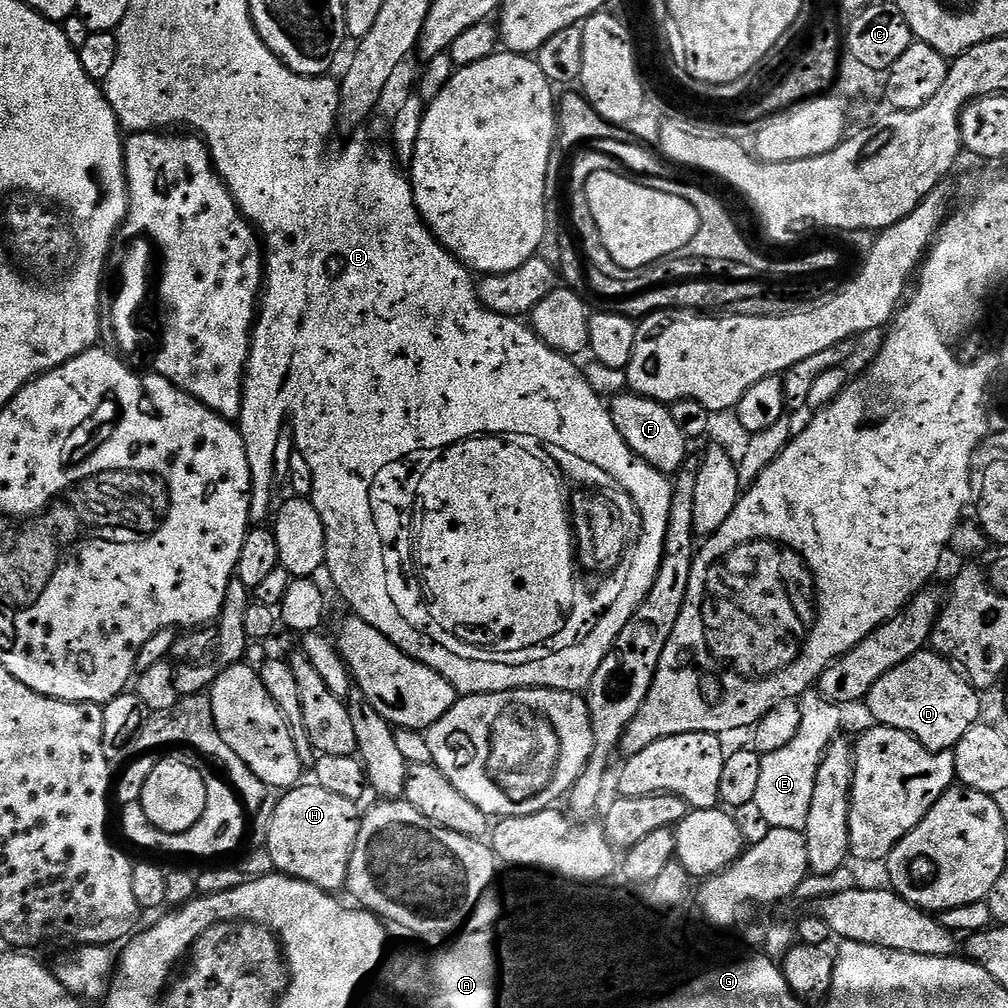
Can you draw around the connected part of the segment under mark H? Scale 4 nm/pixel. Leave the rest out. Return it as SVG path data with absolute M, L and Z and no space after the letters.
M301 782L281 796L268 820L266 847L273 869L281 876L310 882L326 893L339 893L348 882L350 854L360 829L362 812L357 801L330 794L314 782Z

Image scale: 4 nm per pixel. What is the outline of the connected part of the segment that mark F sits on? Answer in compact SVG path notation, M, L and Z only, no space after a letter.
M625 390L611 397L608 409L614 418L614 426L618 426L618 434L626 438L626 446L630 446L638 458L665 474L675 474L682 468L684 460L690 455L690 441L686 434L682 434L678 422L674 422L674 414L669 405Z

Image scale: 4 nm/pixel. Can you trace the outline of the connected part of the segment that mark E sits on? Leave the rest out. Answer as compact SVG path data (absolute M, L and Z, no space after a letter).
M809 690L799 697L802 722L787 746L767 752L761 757L761 777L753 807L757 808L766 826L776 829L803 831L812 803L814 784L825 752L833 740L841 735L845 709L830 702L819 690Z

